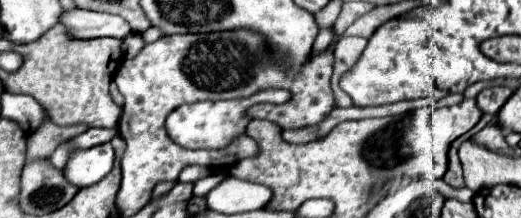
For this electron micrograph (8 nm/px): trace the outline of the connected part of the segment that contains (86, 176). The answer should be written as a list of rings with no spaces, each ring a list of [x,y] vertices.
[[[102,144],[102,146],[94,146],[90,150],[78,150],[70,156],[64,174],[68,178],[68,182],[72,182],[78,188],[84,186],[92,186],[96,182],[100,182],[114,164],[114,150],[112,144]]]

